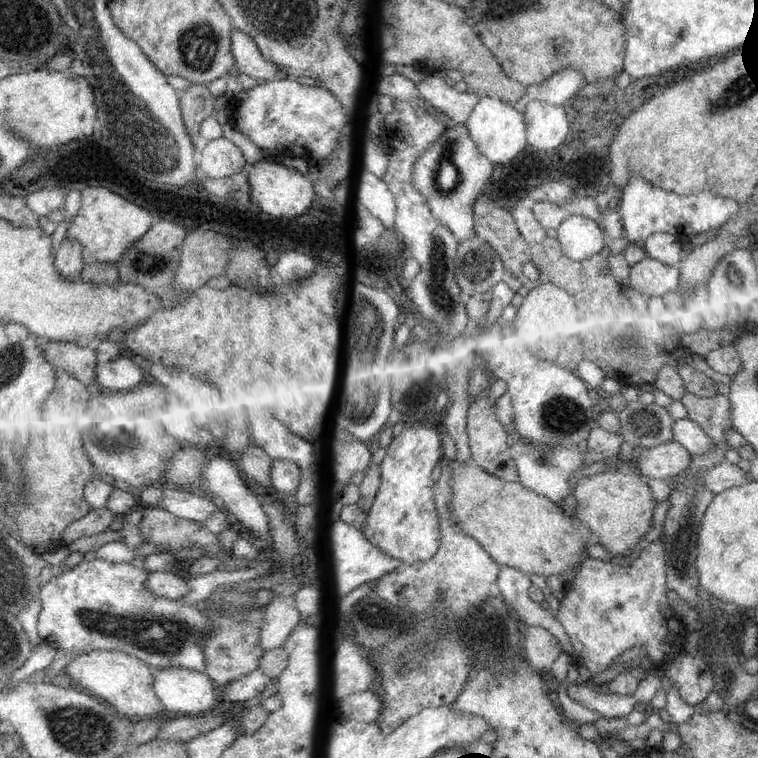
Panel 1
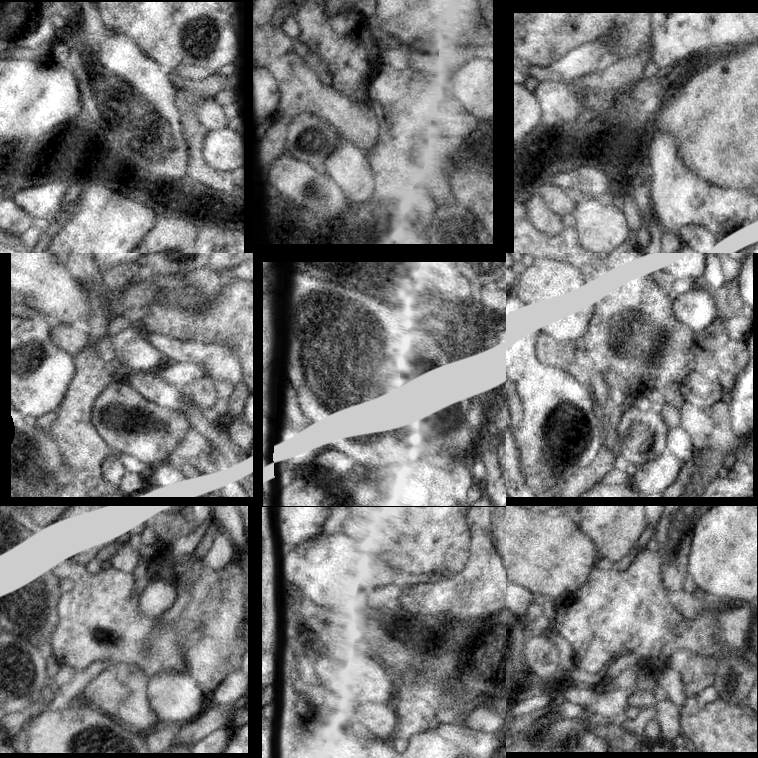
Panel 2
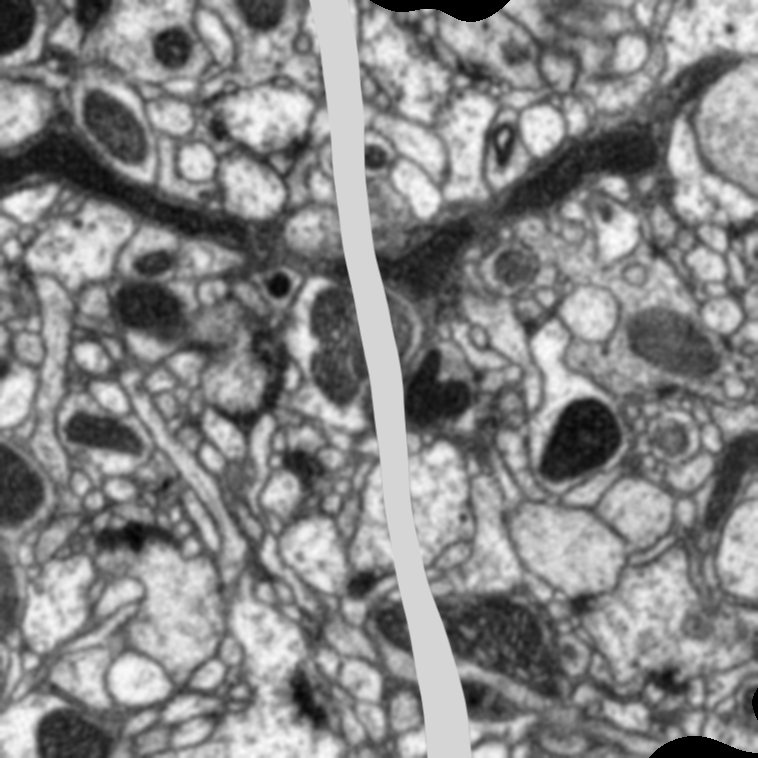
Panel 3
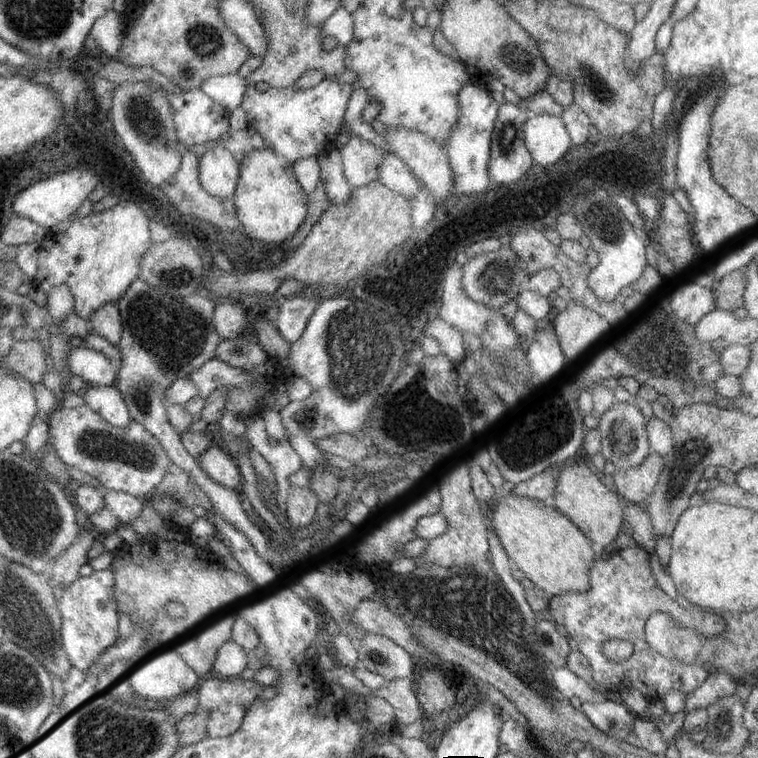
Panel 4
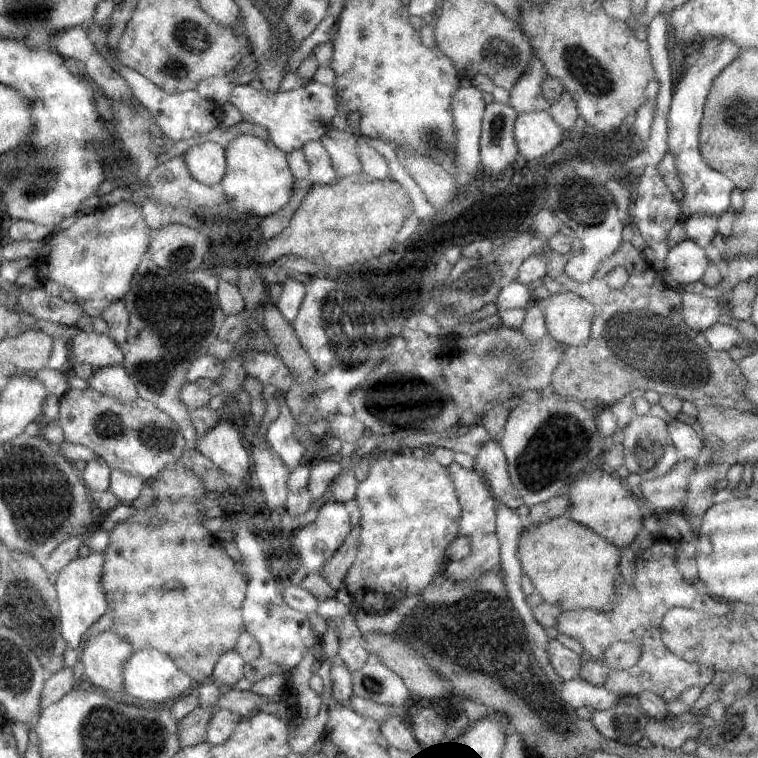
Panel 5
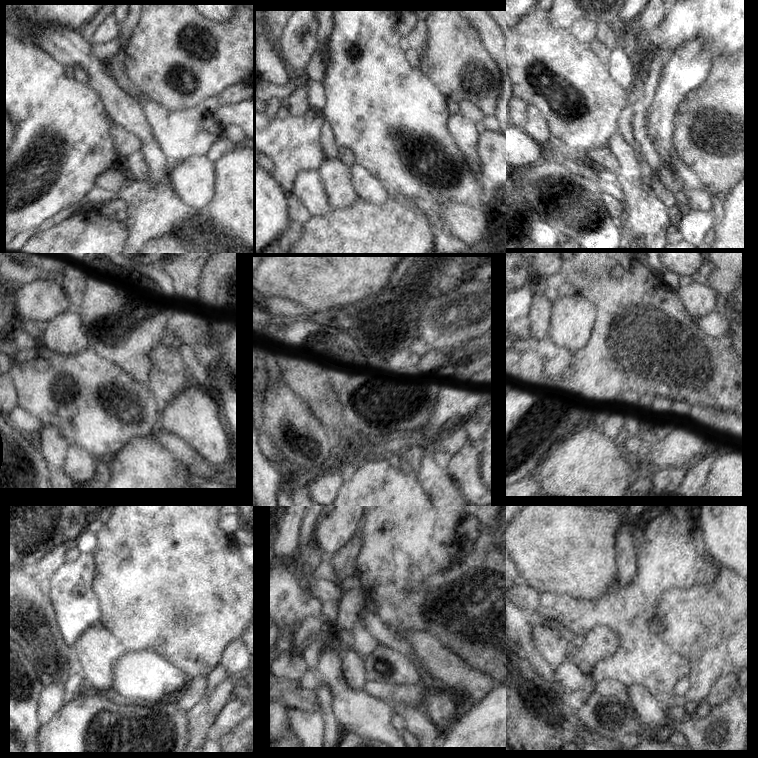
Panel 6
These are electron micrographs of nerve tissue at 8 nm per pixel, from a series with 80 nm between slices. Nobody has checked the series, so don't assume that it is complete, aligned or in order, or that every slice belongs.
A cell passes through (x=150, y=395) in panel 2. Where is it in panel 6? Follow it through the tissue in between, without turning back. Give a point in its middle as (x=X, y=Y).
(x=66, y=335)

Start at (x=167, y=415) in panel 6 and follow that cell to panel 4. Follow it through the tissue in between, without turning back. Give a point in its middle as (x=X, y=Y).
(x=218, y=465)

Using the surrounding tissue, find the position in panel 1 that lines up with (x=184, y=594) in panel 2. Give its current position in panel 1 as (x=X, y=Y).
(x=194, y=592)

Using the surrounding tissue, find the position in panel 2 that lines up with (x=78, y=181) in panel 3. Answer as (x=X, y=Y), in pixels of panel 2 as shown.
(x=96, y=173)

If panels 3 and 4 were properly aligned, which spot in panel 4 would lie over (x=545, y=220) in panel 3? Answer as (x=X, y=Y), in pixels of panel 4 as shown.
(x=543, y=227)

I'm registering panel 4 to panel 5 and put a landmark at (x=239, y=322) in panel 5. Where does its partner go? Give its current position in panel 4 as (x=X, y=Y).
(x=237, y=347)

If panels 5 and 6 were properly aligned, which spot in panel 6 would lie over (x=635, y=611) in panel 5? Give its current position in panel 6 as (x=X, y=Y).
(x=625, y=589)

